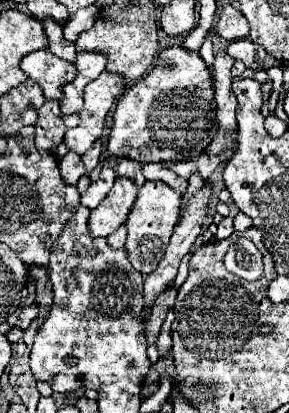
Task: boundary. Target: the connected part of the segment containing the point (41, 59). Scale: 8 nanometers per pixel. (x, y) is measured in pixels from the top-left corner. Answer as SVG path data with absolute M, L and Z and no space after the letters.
M50 50L30 52L22 60L20 68L26 72L28 78L32 78L44 90L46 100L60 100L62 86L72 82L78 74L74 64L54 56Z

